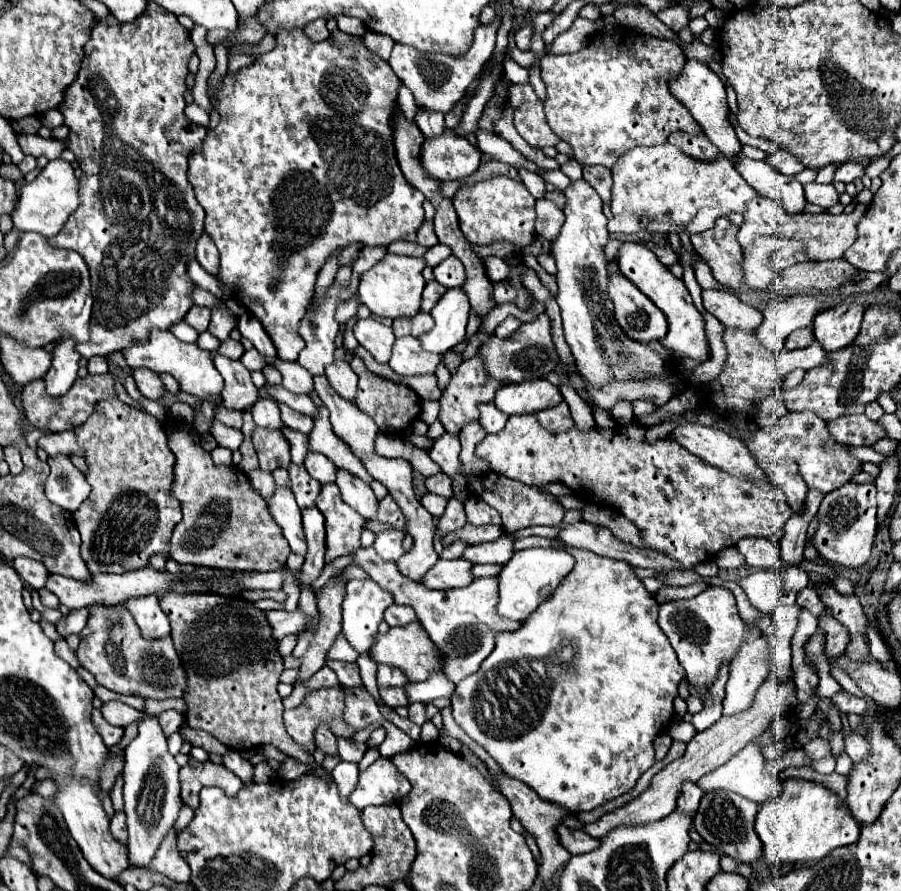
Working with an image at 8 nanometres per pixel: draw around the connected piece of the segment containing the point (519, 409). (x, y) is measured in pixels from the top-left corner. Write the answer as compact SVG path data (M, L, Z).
M547 379L523 381L521 385L503 385L495 395L495 405L505 415L523 415L537 413L549 407L555 407L563 401L563 395L557 385Z

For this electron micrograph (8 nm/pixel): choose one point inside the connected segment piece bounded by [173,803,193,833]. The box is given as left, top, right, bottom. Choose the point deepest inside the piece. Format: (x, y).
(185, 815)

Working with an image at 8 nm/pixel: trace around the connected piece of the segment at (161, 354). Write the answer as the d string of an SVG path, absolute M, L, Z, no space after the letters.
M153 329L153 333L149 333L147 341L135 341L131 347L121 349L121 355L123 355L125 363L131 369L147 367L147 369L157 371L157 373L169 373L169 375L173 375L179 381L181 391L185 391L185 393L197 395L201 399L205 399L207 395L221 395L223 377L215 369L211 353L199 349L195 343L177 341L177 337L171 331Z

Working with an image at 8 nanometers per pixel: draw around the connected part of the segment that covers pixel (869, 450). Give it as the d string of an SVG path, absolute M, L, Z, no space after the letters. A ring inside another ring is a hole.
M849 447L849 451L859 459L859 461L871 461L875 465L881 465L881 461L885 461L883 455L879 455L873 447Z

